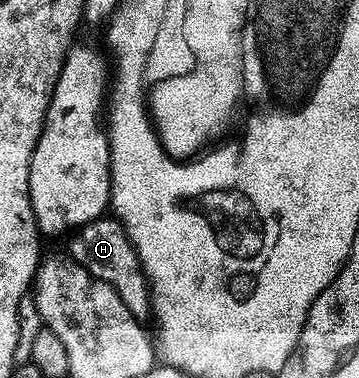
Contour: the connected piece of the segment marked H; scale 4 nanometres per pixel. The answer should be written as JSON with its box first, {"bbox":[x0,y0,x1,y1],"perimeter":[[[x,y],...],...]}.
{"bbox":[68,215,150,318],"perimeter":[[[102,215],[82,225],[68,238],[68,256],[79,262],[93,277],[106,281],[122,297],[123,303],[133,312],[134,317],[144,318],[144,313],[150,310],[149,286],[145,275],[141,270],[141,261],[137,258],[137,252],[133,244],[129,242],[129,236],[125,229],[112,215]]]}

